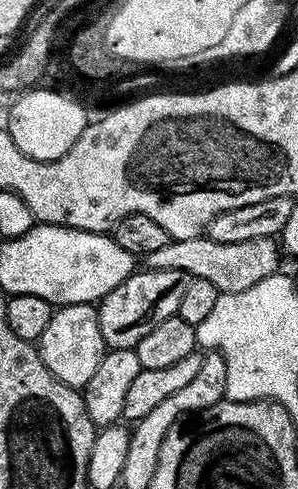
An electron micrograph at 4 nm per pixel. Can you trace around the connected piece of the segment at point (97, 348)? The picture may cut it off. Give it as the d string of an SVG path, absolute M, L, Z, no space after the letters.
M94 304L61 305L48 322L48 330L44 330L36 347L44 366L48 366L48 370L52 370L52 374L56 374L60 382L64 382L70 388L85 388L88 378L96 374L96 369L108 351L104 334L100 334L97 307Z

